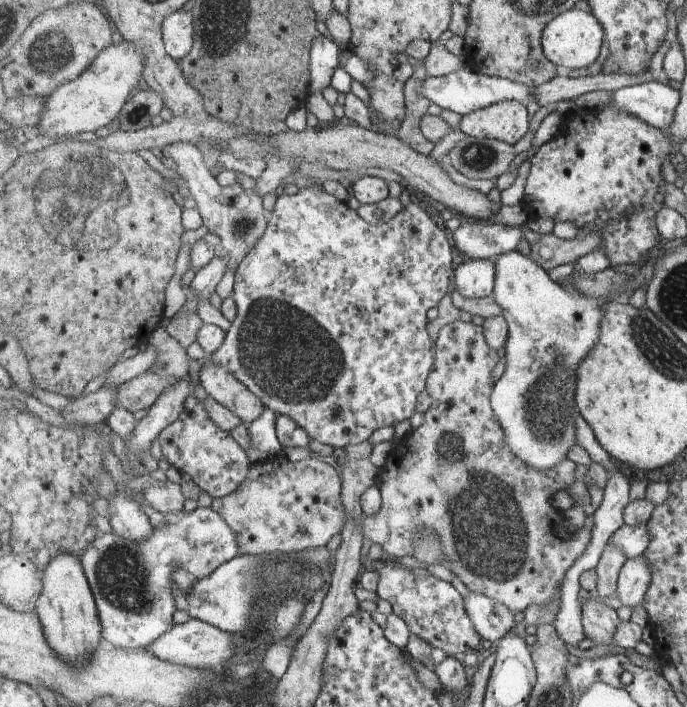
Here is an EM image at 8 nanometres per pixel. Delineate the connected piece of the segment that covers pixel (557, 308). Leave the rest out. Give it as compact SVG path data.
M511 251L495 259L497 269L494 295L502 314L507 319L510 331L505 346L507 368L505 374L498 379L493 389L491 402L493 410L503 424L507 434L507 444L525 460L531 468L541 472L549 472L549 468L557 462L568 458L571 448L578 444L575 416L580 410L575 400L577 372L581 360L595 348L601 340L601 322L605 318L605 301L583 294L571 294L562 287L561 283L553 282L551 276L530 255Z

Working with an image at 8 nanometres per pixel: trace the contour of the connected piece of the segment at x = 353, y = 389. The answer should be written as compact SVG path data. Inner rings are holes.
M323 185L309 186L294 195L279 193L265 234L255 244L255 248L243 258L235 272L231 296L237 303L237 318L233 320L231 330L226 333L221 348L209 356L205 355L200 363L204 365L214 362L217 366L223 366L233 372L253 394L261 398L265 407L273 410L277 416L289 416L318 442L343 449L349 444L367 441L375 430L409 420L417 412L419 394L426 390L436 361L435 345L427 332L427 312L439 306L451 290L451 282L456 272L456 268L453 268L454 253L455 249L451 247L447 234L415 200L403 208L395 218L376 225L367 222L357 210L349 208L346 202L341 202L339 198L329 194Z

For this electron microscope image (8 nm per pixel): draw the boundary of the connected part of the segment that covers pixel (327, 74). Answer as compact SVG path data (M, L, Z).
M326 30L321 38L315 38L313 50L310 51L310 82L311 92L323 92L332 86L332 76L340 66L340 46Z

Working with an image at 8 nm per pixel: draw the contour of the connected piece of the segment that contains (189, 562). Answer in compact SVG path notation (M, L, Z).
M212 507L165 516L167 522L143 542L125 540L114 531L99 533L83 555L83 570L96 598L103 636L116 647L149 647L176 625L173 616L178 608L173 574L177 568L184 569L190 577L201 579L240 555L237 534Z

